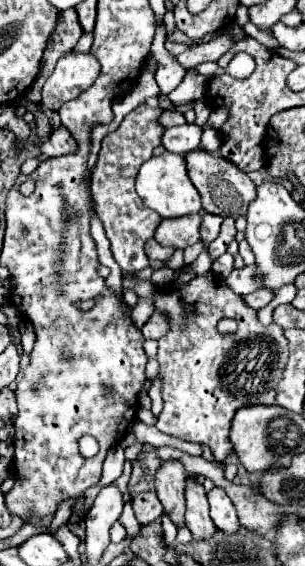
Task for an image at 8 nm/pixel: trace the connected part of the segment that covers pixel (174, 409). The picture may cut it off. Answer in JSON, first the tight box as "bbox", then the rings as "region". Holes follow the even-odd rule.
{"bbox":[123,270,289,462],"region":[[[213,270],[207,274],[195,276],[193,280],[185,284],[171,284],[169,288],[159,288],[151,282],[151,278],[137,278],[133,272],[123,274],[123,288],[137,292],[139,298],[153,298],[155,310],[163,312],[169,320],[169,332],[159,340],[159,376],[161,376],[161,396],[163,396],[163,412],[159,414],[157,428],[161,432],[167,432],[171,436],[177,436],[187,442],[197,444],[209,444],[213,456],[217,462],[225,460],[229,452],[233,450],[233,444],[229,440],[231,420],[235,412],[243,406],[255,406],[255,404],[275,404],[275,388],[279,378],[283,376],[283,370],[287,366],[289,356],[289,340],[283,334],[283,328],[275,322],[269,326],[261,324],[257,318],[257,310],[245,304],[243,296],[235,294],[223,278],[217,278]],[[229,316],[237,318],[239,328],[233,334],[221,334],[217,330],[219,318]]]}

